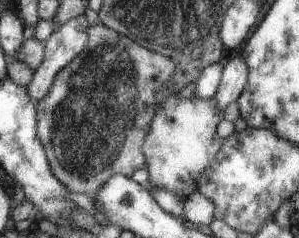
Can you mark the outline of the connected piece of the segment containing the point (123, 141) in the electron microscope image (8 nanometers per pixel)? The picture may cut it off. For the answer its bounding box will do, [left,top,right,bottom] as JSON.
[36,21,175,205]

